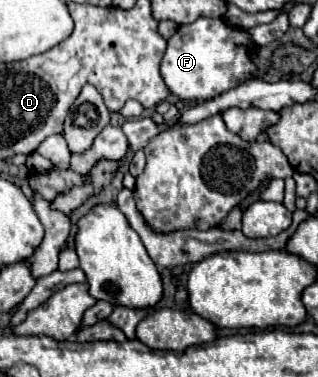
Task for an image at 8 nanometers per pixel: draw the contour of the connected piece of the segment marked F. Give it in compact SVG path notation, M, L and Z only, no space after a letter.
M200 17L190 25L180 25L168 39L160 73L170 93L182 101L208 101L252 77L256 65L252 63L250 53L254 49L256 45L242 29L234 29L222 19Z

